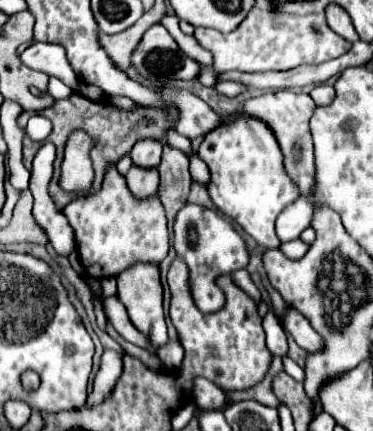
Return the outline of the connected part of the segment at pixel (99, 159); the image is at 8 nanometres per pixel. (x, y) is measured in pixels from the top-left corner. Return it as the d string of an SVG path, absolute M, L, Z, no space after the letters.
M73 92L72 96L67 99L56 100L52 108L48 110L42 110L42 114L46 118L52 120L52 132L48 136L48 140L56 146L56 162L54 162L54 176L50 180L50 186L48 186L48 192L56 204L56 208L64 208L66 204L70 204L78 194L76 192L64 192L58 188L58 178L60 178L60 162L62 162L62 154L64 154L64 140L66 136L76 130L76 128L82 128L86 130L88 134L92 134L92 138L96 140L96 146L92 148L90 152L90 158L94 162L94 172L96 172L96 178L94 178L94 184L92 184L92 190L96 192L102 184L102 178L104 178L104 168L108 162L118 162L122 154L126 154L140 138L158 138L162 140L164 138L164 132L168 128L174 128L174 114L170 114L170 110L156 110L156 108L138 108L138 110L132 110L132 112L126 112L126 110L118 110L110 104L102 104L102 102L92 102L92 100L86 100L84 96L79 93Z

